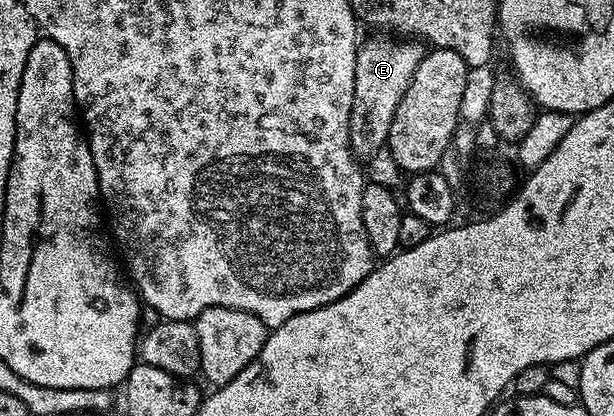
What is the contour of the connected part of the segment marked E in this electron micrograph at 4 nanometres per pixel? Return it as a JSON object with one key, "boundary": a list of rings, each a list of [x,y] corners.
{"boundary":[[[384,34],[377,36],[380,36],[377,40],[365,44],[363,41],[356,50],[350,146],[357,158],[369,158],[387,145],[394,110],[398,110],[398,102],[402,102],[402,94],[406,94],[406,86],[410,86],[410,78],[414,78],[414,70],[418,70],[418,62],[422,62],[426,51],[420,42],[397,42]]]}

